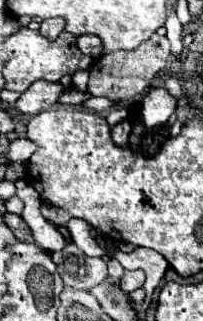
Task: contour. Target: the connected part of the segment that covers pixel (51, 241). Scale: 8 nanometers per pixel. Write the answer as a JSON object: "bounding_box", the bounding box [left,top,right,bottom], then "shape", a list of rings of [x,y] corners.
{"bounding_box":[16,180,66,252],"shape":[[[18,180],[16,182],[16,188],[18,188],[18,196],[24,200],[24,210],[22,210],[22,218],[24,222],[30,226],[32,234],[34,234],[34,240],[36,244],[46,250],[46,252],[56,252],[56,250],[62,250],[66,246],[66,240],[64,236],[60,234],[60,230],[50,224],[42,214],[40,214],[40,194],[34,190],[32,184],[28,184],[26,180]]]}

